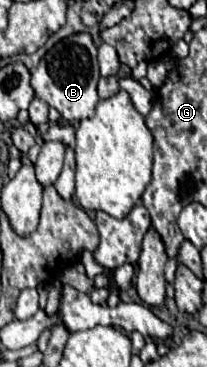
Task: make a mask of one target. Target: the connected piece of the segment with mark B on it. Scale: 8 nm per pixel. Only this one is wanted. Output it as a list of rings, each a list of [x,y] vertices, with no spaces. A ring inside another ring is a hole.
[[[87,33],[69,35],[51,47],[45,57],[39,61],[37,69],[31,75],[31,87],[35,95],[43,99],[47,105],[55,107],[63,119],[81,121],[85,117],[95,115],[97,97],[97,81],[99,81],[99,65],[97,65],[97,47]]]

